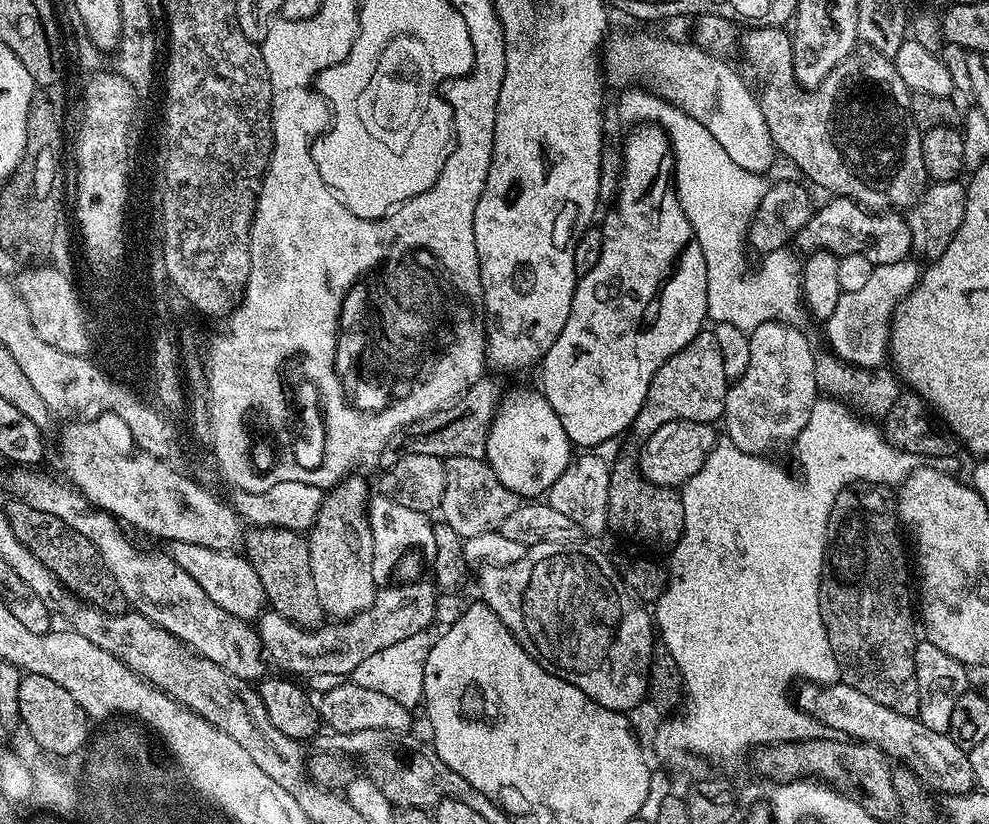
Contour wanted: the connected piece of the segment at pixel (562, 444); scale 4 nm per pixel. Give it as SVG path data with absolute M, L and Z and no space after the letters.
M520 388L501 399L484 451L486 463L498 474L498 482L518 498L543 497L574 456L574 445L568 440L566 430L562 430L554 406L550 406L543 391L535 391Z

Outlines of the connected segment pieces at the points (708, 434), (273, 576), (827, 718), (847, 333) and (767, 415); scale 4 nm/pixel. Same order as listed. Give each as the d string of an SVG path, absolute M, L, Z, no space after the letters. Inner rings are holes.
M675 420L658 426L658 430L654 430L654 434L643 441L644 449L640 452L640 460L638 459L640 475L651 484L663 488L679 489L689 483L699 472L705 471L708 455L718 443L714 429L712 424L689 420Z
M253 527L251 531L252 533L249 536L247 533L246 536L246 556L252 561L254 570L263 582L265 595L271 607L294 624L319 625L325 619L326 613L318 602L318 589L314 586L307 539L290 528Z
M804 682L799 687L801 688L797 696L794 696L794 702L801 712L830 726L833 733L841 737L881 748L889 761L902 762L903 767L914 770L914 774L918 774L918 778L933 793L962 796L973 791L972 767L965 745L953 740L947 732L929 730L927 726L922 726L915 715L903 716L900 713L903 711L883 704L880 700L866 698L862 690L854 690L843 682L825 685Z
M912 258L898 262L877 264L867 283L859 290L842 292L832 314L824 322L829 349L844 363L856 367L875 369L881 367L889 355L888 340L892 316L898 304L917 284L921 267Z
M767 320L749 335L750 364L746 372L731 381L726 394L726 406L722 425L728 431L727 439L738 450L757 454L771 453L776 440L795 441L796 436L806 426L811 408L818 399L816 386L816 352L812 344L799 332L796 324L783 324L781 320Z

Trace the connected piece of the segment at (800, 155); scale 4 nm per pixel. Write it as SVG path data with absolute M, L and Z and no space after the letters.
M752 26L749 27L749 29L749 32L746 33L745 36L743 33L742 36L742 52L744 48L744 60L746 63L748 63L748 72L746 71L746 76L747 79L750 81L751 87L755 91L756 101L760 103L760 109L762 110L762 118L766 118L766 126L770 130L770 138L776 144L777 153L779 153L781 157L785 156L786 159L793 160L793 162L796 163L798 167L800 167L801 174L799 173L799 175L801 177L809 176L809 178L812 179L818 187L825 188L825 190L828 191L828 194L831 194L832 196L845 196L846 198L850 198L854 203L862 205L863 208L867 208L869 212L879 212L881 210L908 210L910 207L912 207L912 205L916 204L920 196L923 195L925 188L929 186L930 181L928 179L928 171L926 170L926 166L922 162L922 142L920 141L922 132L921 129L916 127L915 122L912 121L912 119L910 118L910 102L912 101L912 92L906 86L906 82L902 82L902 78L898 78L898 70L896 69L895 63L893 63L893 61L889 59L889 57L882 55L881 52L872 52L871 54L869 54L867 51L864 51L864 53L860 52L861 50L856 50L853 51L851 56L845 58L845 60L842 61L842 63L839 64L838 67L836 67L835 70L833 70L833 72L830 73L822 83L820 83L816 88L811 89L811 91L808 91L801 88L800 83L796 81L796 75L794 74L794 66L792 65L791 35L789 35L789 33L785 31L783 27L762 28L759 26Z

